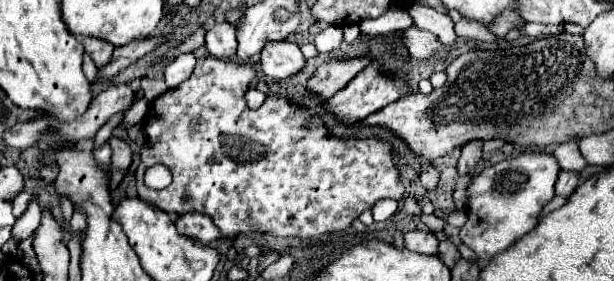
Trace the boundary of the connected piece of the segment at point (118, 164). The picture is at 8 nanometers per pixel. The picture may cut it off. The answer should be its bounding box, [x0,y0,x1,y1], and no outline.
[108,137,132,189]

